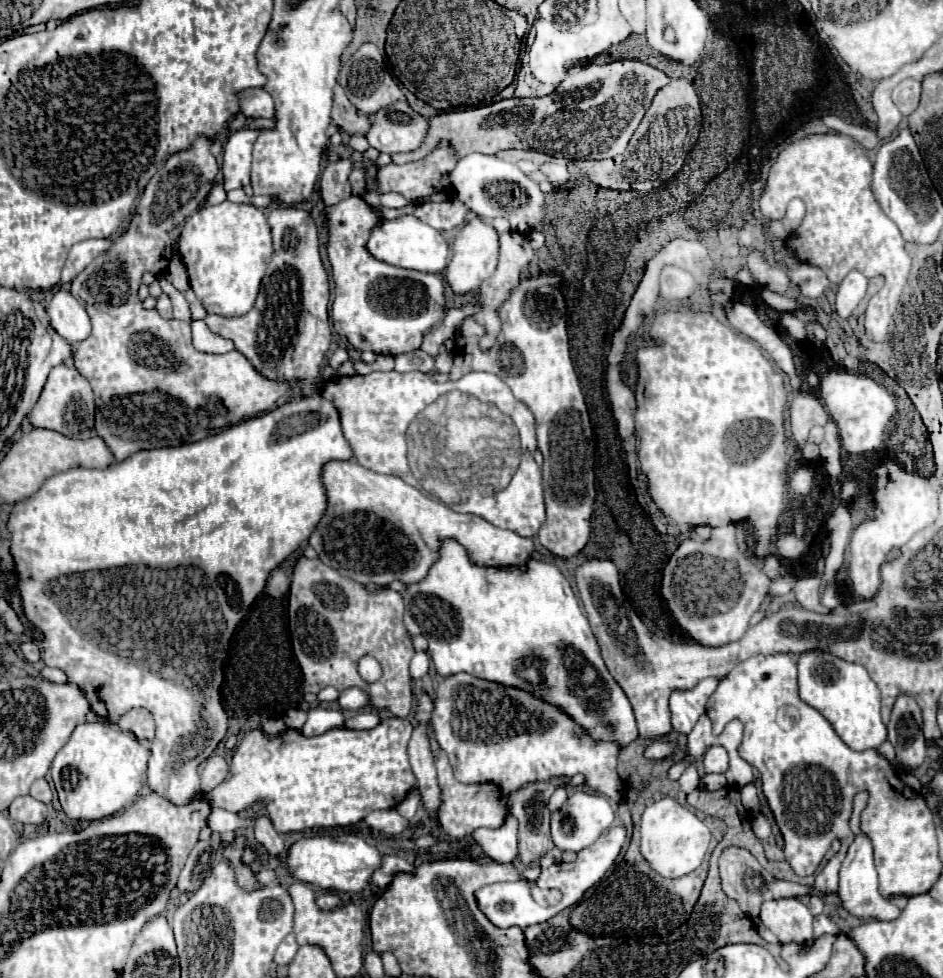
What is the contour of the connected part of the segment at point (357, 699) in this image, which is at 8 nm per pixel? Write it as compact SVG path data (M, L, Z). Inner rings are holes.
M347 688L347 690L343 690L337 702L339 702L341 710L361 710L361 708L365 708L369 704L365 692L361 692L359 688Z

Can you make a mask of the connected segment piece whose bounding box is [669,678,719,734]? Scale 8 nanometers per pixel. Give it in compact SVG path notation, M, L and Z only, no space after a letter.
M705 678L691 690L673 690L669 698L669 708L671 708L675 732L681 734L691 732L697 718L705 712L705 702L715 692L717 682L719 680L715 678Z

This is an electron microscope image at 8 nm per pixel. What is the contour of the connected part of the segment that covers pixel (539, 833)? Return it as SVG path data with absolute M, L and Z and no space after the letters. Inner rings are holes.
M573 776L571 780L563 780L561 784L557 784L553 780L549 780L549 782L531 782L531 784L525 784L523 788L519 788L519 790L515 790L513 794L509 794L511 814L519 820L519 860L525 866L535 864L543 854L553 850L553 840L551 840L551 834L549 834L549 810L547 810L549 796L555 792L555 788L573 790L579 784L583 784L583 776Z

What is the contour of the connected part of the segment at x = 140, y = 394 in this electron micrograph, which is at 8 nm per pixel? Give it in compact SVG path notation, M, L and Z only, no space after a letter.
M197 136L191 148L169 156L165 166L145 186L139 200L139 214L135 214L129 230L115 240L111 252L105 252L103 256L99 256L99 260L93 260L71 282L71 294L85 304L93 324L93 334L75 350L75 368L83 378L87 378L95 392L95 432L103 438L117 462L125 460L137 450L179 446L203 440L213 430L269 412L289 398L289 386L285 382L263 380L263 376L259 376L259 372L255 372L255 368L247 364L247 358L243 354L235 350L227 354L197 352L191 344L191 328L187 322L163 320L155 308L143 308L141 300L137 298L137 284L141 284L143 272L161 272L169 266L169 260L173 256L173 238L167 232L179 228L193 212L203 206L217 178L219 166L209 148L211 142L205 136Z

